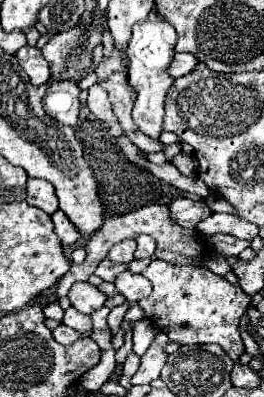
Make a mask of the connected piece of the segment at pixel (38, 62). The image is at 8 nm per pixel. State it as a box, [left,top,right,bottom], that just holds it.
[16,45,50,85]

